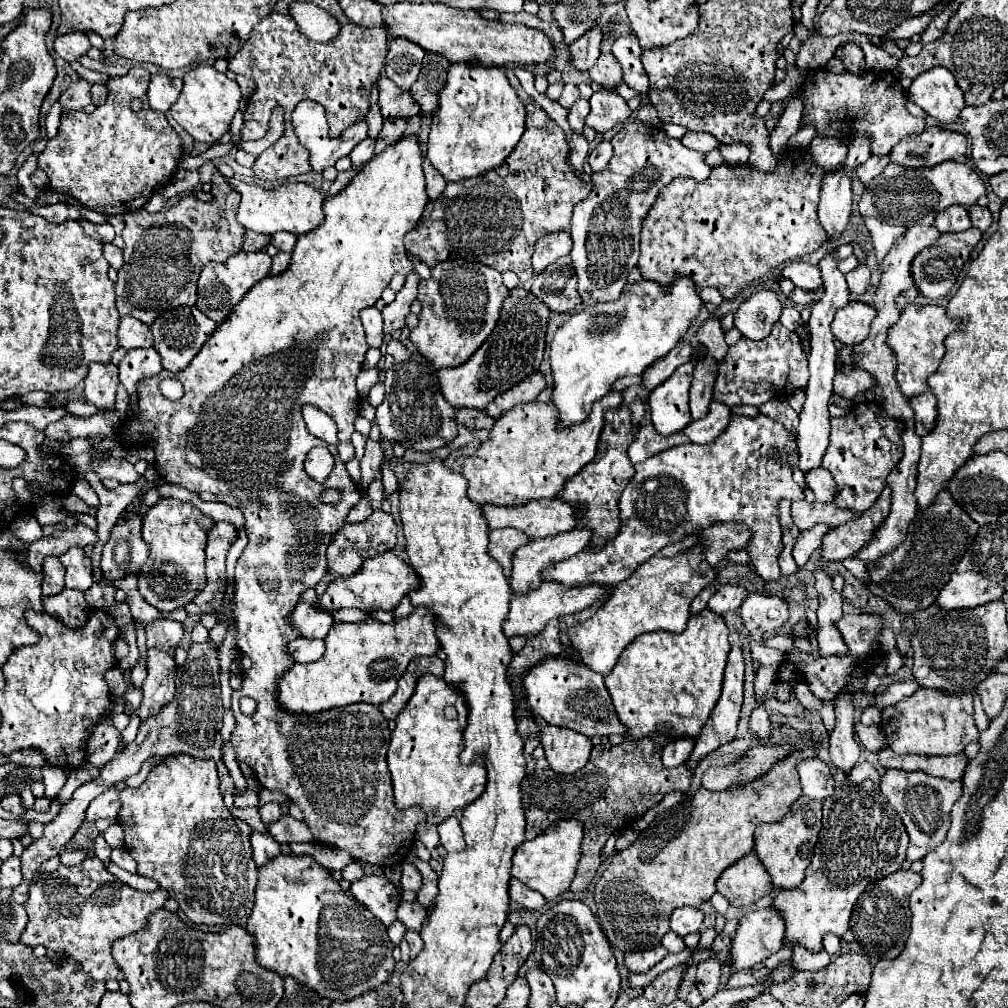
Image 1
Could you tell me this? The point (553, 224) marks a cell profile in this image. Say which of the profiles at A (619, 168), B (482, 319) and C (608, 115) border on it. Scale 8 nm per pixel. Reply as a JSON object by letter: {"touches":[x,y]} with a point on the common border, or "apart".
{"A":{"touches":[579,202]},"B":{"touches":[470,259]},"C":"apart"}

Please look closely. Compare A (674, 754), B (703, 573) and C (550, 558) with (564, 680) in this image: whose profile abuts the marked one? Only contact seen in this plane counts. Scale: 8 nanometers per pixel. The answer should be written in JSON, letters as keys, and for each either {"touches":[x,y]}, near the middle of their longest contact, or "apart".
{"A":"apart","B":{"touches":[589,667]},"C":"apart"}

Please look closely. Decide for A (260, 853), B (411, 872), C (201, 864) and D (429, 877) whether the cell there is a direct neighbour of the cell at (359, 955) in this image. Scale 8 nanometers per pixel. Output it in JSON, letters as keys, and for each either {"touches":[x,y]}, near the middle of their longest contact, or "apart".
{"A":{"touches":[269,860]},"B":"apart","C":{"touches":[254,892]},"D":"apart"}

